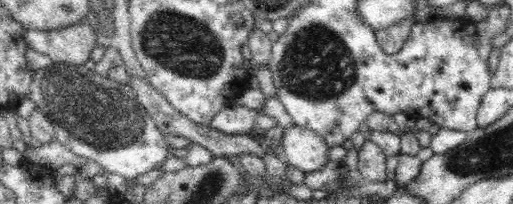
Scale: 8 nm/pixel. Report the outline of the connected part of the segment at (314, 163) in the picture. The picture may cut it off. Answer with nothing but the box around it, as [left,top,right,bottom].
[281,125,329,173]

